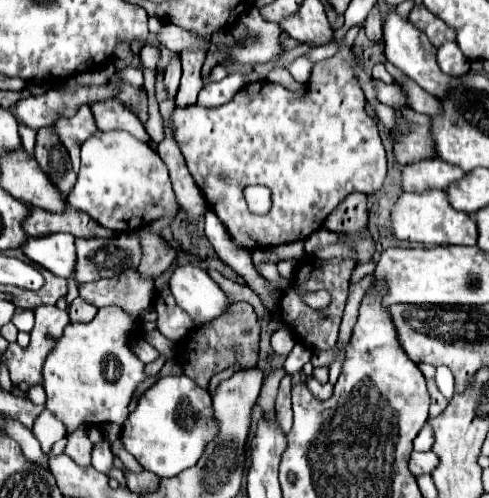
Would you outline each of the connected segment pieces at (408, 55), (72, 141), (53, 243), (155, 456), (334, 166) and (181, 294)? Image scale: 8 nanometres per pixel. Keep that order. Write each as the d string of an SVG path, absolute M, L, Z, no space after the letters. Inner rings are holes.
M396 8L390 10L384 18L384 42L386 42L386 50L384 50L386 60L392 62L400 72L410 76L414 82L418 82L426 92L434 96L446 92L450 84L450 76L446 76L436 64L436 46L432 46L426 34L416 30L416 26L408 18L402 18Z
M80 106L74 116L60 116L54 122L54 134L60 138L60 142L66 146L72 158L72 166L78 172L80 168L80 146L82 142L96 132L94 116L88 106Z
M50 234L46 238L26 238L20 250L38 266L60 278L70 278L76 264L72 234Z
M164 376L144 392L138 406L130 412L122 426L120 440L142 468L158 474L160 478L170 478L194 466L200 460L204 446L216 436L210 412L212 400L208 390L200 388L186 376Z
M342 46L336 56L314 66L304 96L296 96L266 80L254 82L246 84L228 104L218 108L176 108L172 114L172 126L176 142L186 158L186 166L208 206L216 212L238 246L256 250L306 240L314 230L322 228L324 218L350 192L372 194L382 186L386 176L386 152L374 118L364 110L364 100L364 92L352 74L350 48ZM250 184L262 184L272 190L272 208L268 214L260 216L248 210L244 188Z
M194 264L174 268L170 276L170 290L178 306L190 314L196 326L218 318L230 304L220 286Z

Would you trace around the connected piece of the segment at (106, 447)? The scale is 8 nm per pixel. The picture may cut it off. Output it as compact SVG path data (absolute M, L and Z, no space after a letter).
M100 442L94 446L92 450L92 466L98 470L98 472L104 472L108 474L108 470L112 468L112 450L110 450L110 444L108 442Z

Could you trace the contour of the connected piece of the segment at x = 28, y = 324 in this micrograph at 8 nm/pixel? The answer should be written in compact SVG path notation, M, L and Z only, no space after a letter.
M16 310L18 314L14 314L14 318L12 318L12 322L14 322L14 326L20 330L20 332L30 332L32 330L32 326L34 326L34 314L32 314L32 310Z

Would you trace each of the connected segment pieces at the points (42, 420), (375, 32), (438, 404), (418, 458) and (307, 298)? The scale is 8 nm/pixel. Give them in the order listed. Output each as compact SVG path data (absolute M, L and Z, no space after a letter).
M42 410L42 414L34 422L32 432L40 440L42 450L48 454L52 444L66 436L66 426L62 426L62 422L58 422L58 418L54 418L54 414L50 414L50 410Z
M374 6L372 12L368 14L368 18L364 22L364 30L366 30L366 36L372 42L382 44L382 18L380 18L380 12L378 12L378 6Z
M428 378L426 382L428 382L428 392L430 392L430 396L432 396L432 404L430 404L430 418L436 418L438 414L442 414L442 412L446 410L448 400L446 400L446 398L442 396L442 392L438 390L434 378Z
M412 452L408 460L408 470L414 476L430 474L436 464L438 464L438 456L434 452Z
M320 290L320 292L308 292L304 294L304 302L310 306L310 308L326 308L328 302L330 302L330 294L326 290Z

